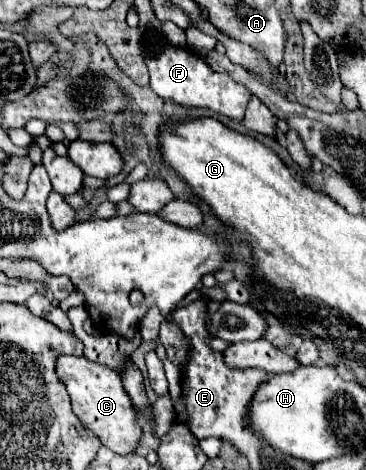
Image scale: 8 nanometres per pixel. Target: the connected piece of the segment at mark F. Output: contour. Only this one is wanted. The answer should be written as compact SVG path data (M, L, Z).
M164 48L156 50L150 58L146 58L146 66L150 70L150 88L166 100L174 100L176 104L190 106L190 108L208 108L218 114L224 114L232 120L242 120L250 90L234 82L228 74L214 72L200 56L196 56L188 48Z

